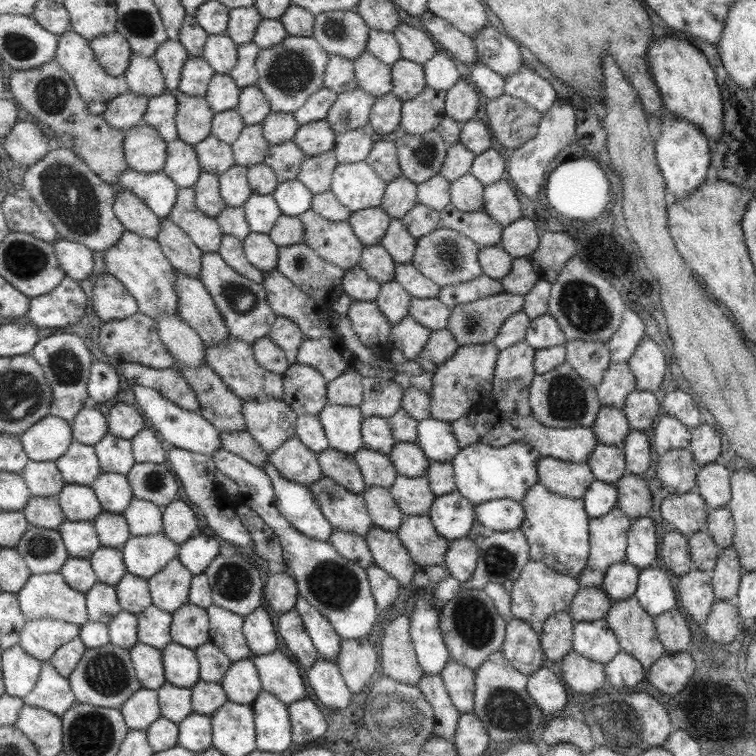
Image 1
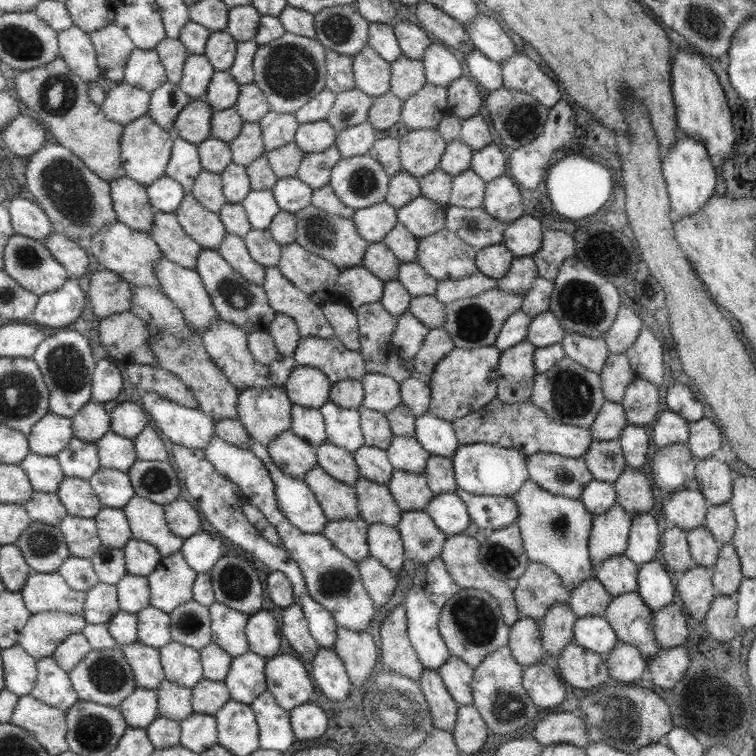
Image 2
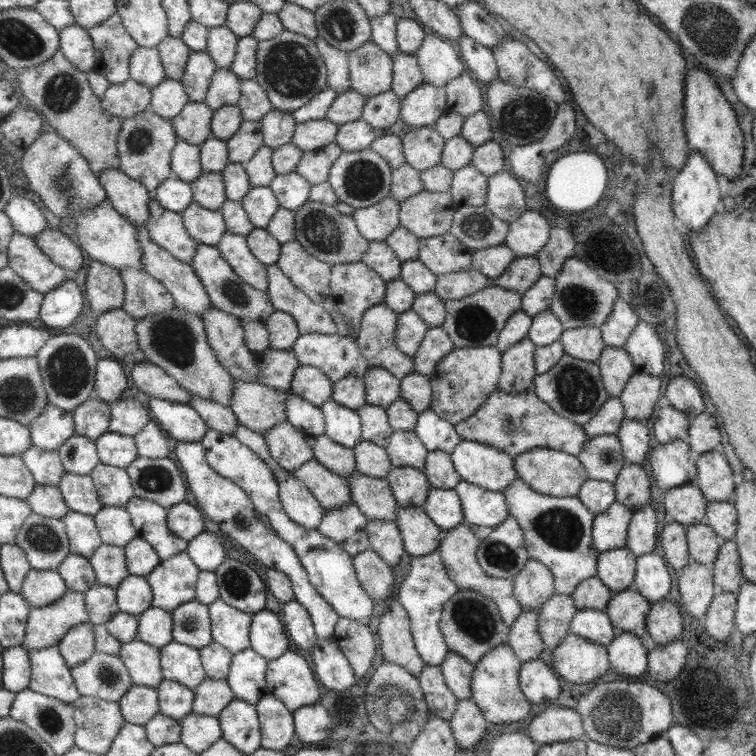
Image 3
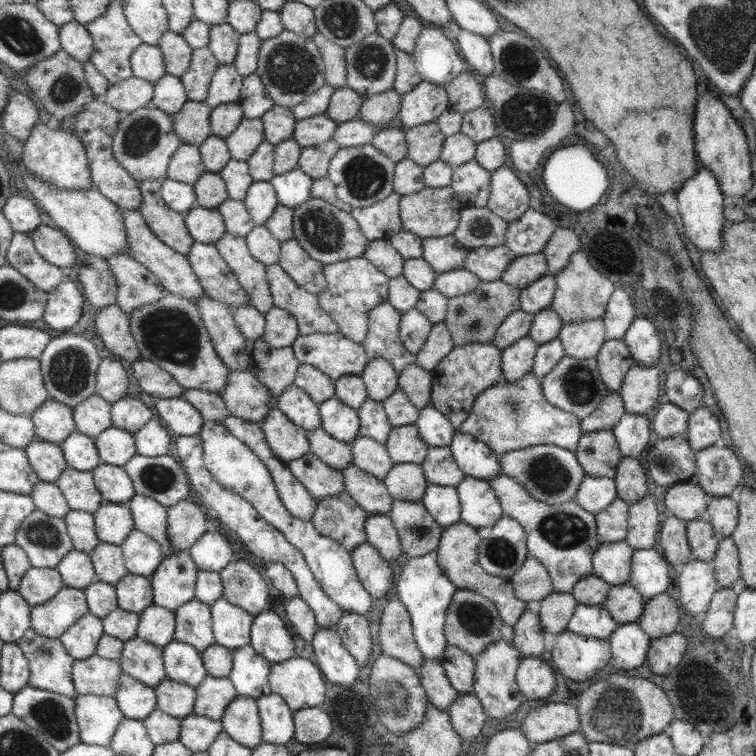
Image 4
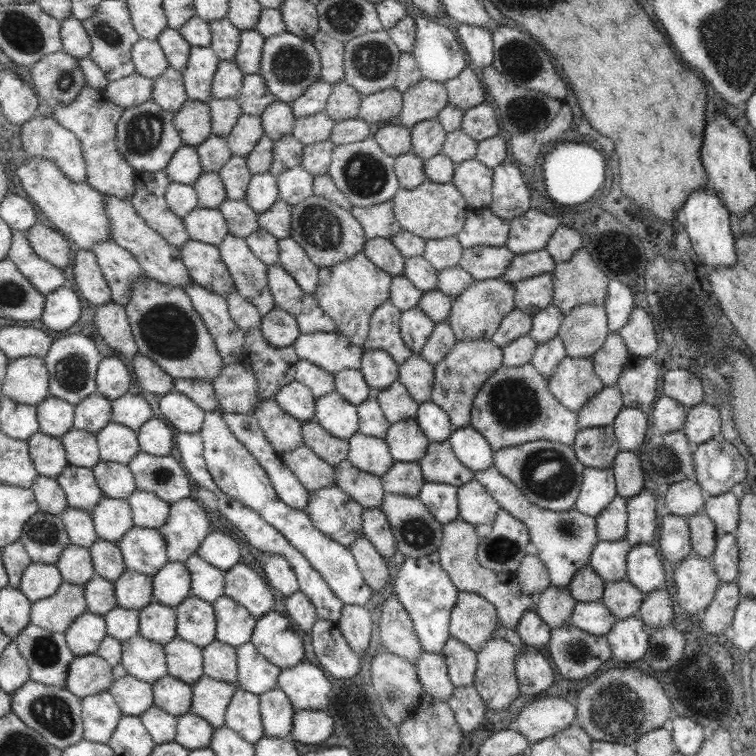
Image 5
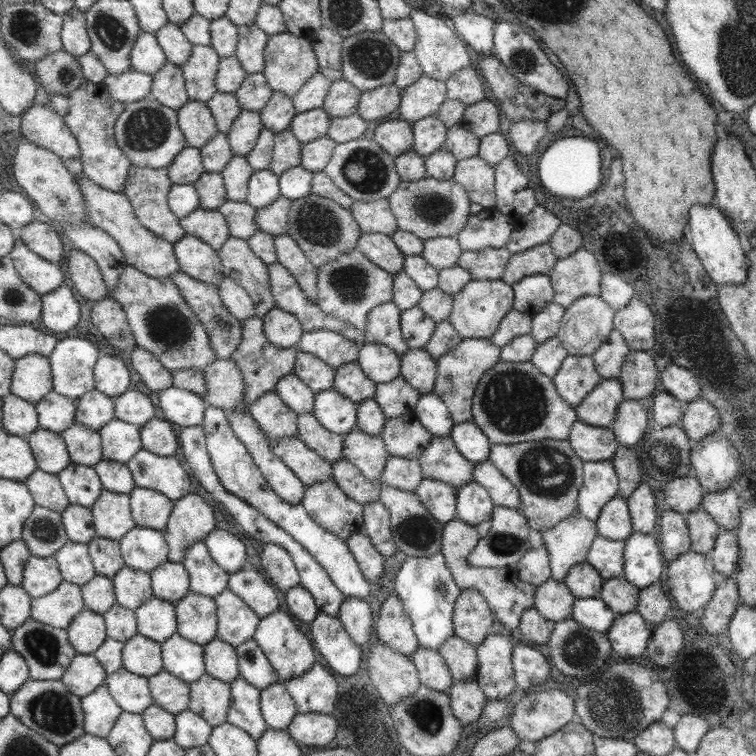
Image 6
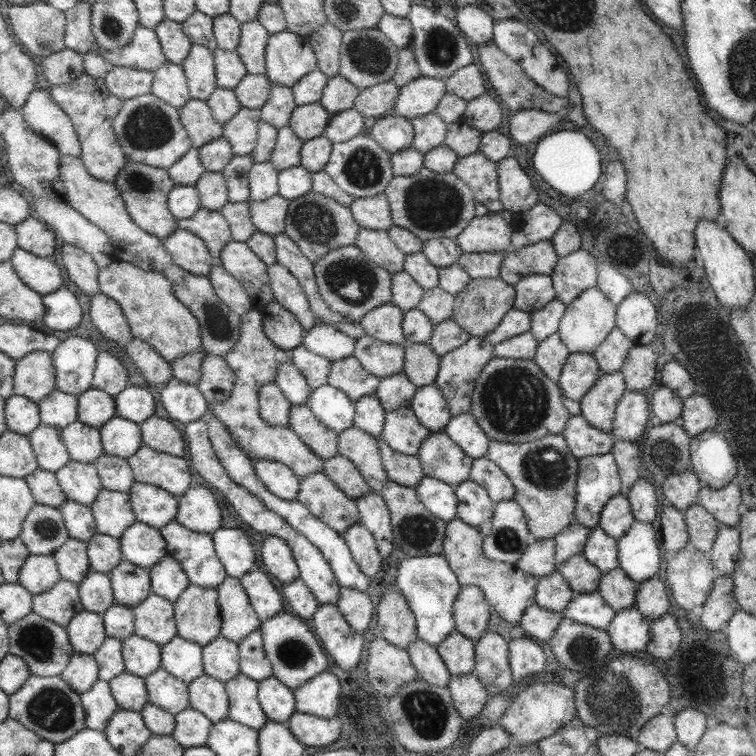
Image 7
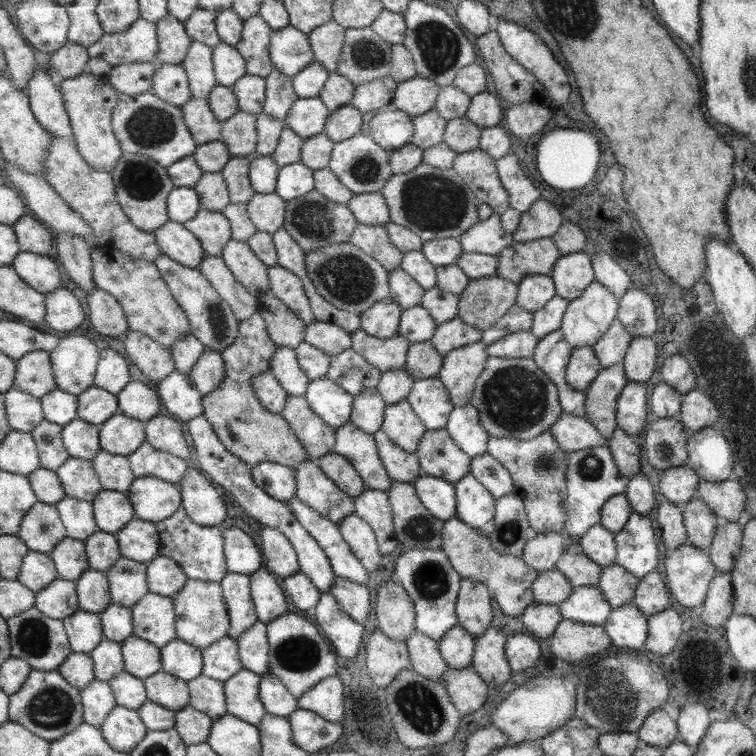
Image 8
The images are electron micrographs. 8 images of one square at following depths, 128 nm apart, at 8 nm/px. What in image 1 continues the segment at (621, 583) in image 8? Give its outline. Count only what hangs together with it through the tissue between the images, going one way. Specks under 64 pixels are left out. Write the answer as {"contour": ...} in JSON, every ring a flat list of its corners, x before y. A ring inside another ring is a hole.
{"contour":[[634,596,611,600,603,619,615,635,619,649,639,661,644,669,663,656,665,650,657,640,652,617]]}

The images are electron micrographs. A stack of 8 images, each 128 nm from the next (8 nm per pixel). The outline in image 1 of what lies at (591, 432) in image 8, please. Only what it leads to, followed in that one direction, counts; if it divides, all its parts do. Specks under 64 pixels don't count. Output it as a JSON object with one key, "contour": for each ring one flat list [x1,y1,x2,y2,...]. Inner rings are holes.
{"contour":[[596,443,586,463,594,479,615,484,624,470,624,452,620,447]]}

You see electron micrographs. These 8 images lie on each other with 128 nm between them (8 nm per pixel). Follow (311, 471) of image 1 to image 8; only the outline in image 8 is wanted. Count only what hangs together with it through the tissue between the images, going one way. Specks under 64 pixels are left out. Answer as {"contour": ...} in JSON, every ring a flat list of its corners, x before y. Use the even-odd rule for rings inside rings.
{"contour":[[270,372,259,374,252,379,252,388,256,392,256,398,270,411,283,414,287,401,288,392,281,387,279,380]]}

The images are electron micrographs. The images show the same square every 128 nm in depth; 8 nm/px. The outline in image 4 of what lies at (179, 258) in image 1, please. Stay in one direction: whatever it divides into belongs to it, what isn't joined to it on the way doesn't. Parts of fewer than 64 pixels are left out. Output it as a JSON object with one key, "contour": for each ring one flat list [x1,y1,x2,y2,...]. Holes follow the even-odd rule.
{"contour":[[167,177,140,182,140,189,144,195,140,211,151,230,167,246,188,255,196,239,189,232,186,215,173,210,162,197,161,188,165,180]]}

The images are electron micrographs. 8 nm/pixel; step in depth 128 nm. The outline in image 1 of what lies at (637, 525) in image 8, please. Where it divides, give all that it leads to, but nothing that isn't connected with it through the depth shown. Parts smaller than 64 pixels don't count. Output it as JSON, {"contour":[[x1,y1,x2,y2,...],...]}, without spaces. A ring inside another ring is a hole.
{"contour":[[654,565,639,570,633,596,650,617,675,608,675,592,669,583,667,571]]}

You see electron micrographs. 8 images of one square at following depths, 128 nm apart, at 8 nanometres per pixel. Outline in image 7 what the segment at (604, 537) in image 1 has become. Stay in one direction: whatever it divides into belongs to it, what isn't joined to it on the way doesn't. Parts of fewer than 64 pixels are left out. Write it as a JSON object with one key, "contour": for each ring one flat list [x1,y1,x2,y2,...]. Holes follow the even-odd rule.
{"contour":[[616,495,609,498,609,501,601,509,597,526,617,540,629,530,634,518,631,514,629,502,625,495]]}

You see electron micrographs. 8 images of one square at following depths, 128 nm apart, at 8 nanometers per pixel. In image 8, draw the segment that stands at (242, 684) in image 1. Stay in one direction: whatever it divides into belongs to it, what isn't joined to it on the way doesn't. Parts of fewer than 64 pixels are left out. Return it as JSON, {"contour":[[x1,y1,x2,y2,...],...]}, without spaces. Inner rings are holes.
{"contour":[[257,621,247,632,241,634,236,642,240,648,241,662,261,676,270,670,270,643,268,623]]}

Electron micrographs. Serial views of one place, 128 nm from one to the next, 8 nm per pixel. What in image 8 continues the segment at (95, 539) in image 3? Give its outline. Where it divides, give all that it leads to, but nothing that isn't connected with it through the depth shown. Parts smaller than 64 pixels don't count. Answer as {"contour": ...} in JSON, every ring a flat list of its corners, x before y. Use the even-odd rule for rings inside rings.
{"contour":[[66,496,56,508,60,512,69,537,85,541,100,530,92,502]]}

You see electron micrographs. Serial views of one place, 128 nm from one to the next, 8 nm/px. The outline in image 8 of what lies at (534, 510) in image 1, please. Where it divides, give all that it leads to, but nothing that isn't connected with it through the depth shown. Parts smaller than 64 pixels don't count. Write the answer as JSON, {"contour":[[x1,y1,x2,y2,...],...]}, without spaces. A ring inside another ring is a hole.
{"contour":[[488,452,481,453,472,458,473,477,481,485,488,489,492,498,501,498,509,495,511,490,511,480,507,474,507,469,496,458,493,458]]}

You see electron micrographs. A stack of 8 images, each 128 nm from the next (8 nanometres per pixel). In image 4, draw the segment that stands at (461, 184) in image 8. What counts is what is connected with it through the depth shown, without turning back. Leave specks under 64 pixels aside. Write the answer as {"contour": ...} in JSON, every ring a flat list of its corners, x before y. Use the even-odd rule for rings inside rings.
{"contour":[[452,185,445,188,425,187,419,192,401,197,400,216,404,228,421,235,422,238,445,237,453,235,461,222,461,212,467,206,453,189]]}

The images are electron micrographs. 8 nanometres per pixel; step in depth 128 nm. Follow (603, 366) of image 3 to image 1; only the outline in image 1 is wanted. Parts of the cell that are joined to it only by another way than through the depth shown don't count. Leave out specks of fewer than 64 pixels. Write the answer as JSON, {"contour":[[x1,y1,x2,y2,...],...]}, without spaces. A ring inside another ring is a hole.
{"contour":[[608,362,601,381,596,388,596,396,601,405,623,408,627,394,634,390,634,379,626,362]]}

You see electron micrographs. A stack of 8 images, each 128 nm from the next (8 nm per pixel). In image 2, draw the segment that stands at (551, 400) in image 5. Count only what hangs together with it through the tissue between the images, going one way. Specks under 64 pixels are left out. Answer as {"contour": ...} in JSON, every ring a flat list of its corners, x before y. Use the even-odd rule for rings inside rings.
{"contour":[[493,398,487,405,453,422,460,445,476,443,494,444,520,451,525,457,533,453,551,453,562,457,580,457,591,443,587,429,567,426,549,419,545,411,531,401,520,403,501,402]]}

